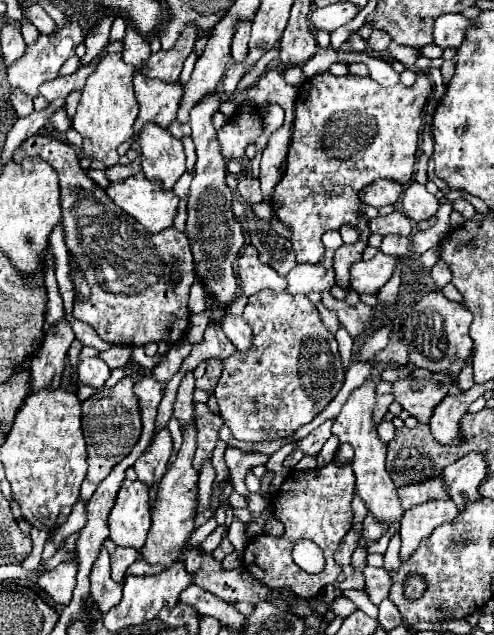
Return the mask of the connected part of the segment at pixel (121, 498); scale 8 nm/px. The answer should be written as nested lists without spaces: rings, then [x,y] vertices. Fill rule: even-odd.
[[[124,480],[108,518],[110,540],[118,546],[142,548],[150,528],[150,496],[142,480]]]

